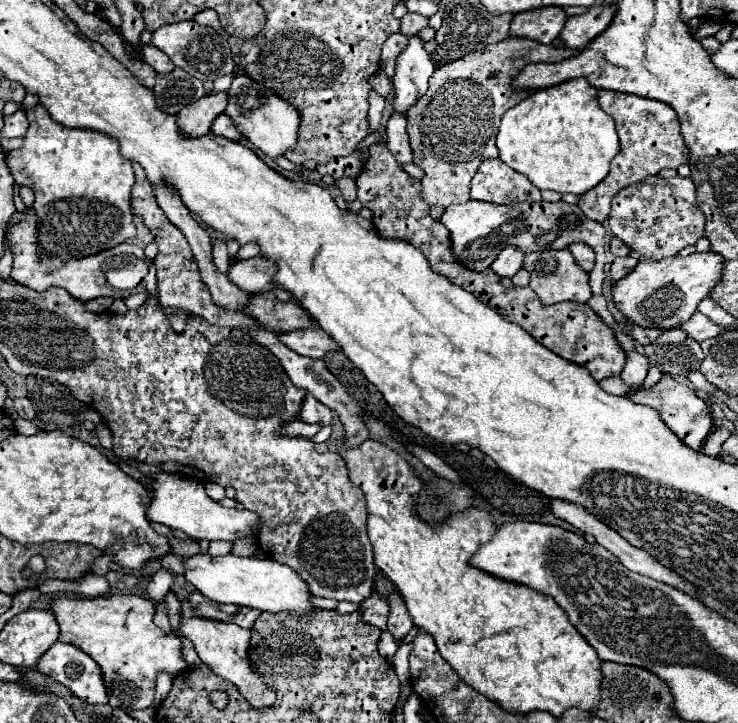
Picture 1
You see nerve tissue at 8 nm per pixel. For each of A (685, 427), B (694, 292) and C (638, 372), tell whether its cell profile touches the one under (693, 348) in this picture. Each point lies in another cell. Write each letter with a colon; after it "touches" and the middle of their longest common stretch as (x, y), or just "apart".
A: touches (670, 376)
B: touches (671, 328)
C: touches (648, 358)

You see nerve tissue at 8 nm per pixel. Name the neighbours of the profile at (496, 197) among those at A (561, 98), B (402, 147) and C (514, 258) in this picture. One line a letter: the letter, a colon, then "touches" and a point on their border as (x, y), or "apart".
A: touches (519, 173)
B: apart
C: apart

